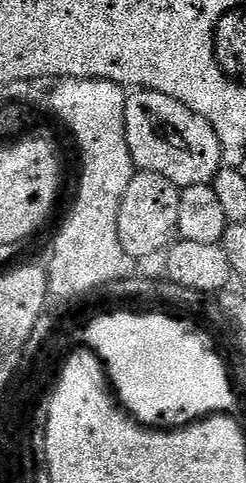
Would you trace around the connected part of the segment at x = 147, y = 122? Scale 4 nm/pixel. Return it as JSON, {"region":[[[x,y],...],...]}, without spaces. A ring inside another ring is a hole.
{"region":[[[153,89],[128,93],[126,143],[137,170],[166,175],[180,190],[195,185],[212,185],[222,168],[224,152],[214,127],[202,115],[190,111],[178,99]]]}

